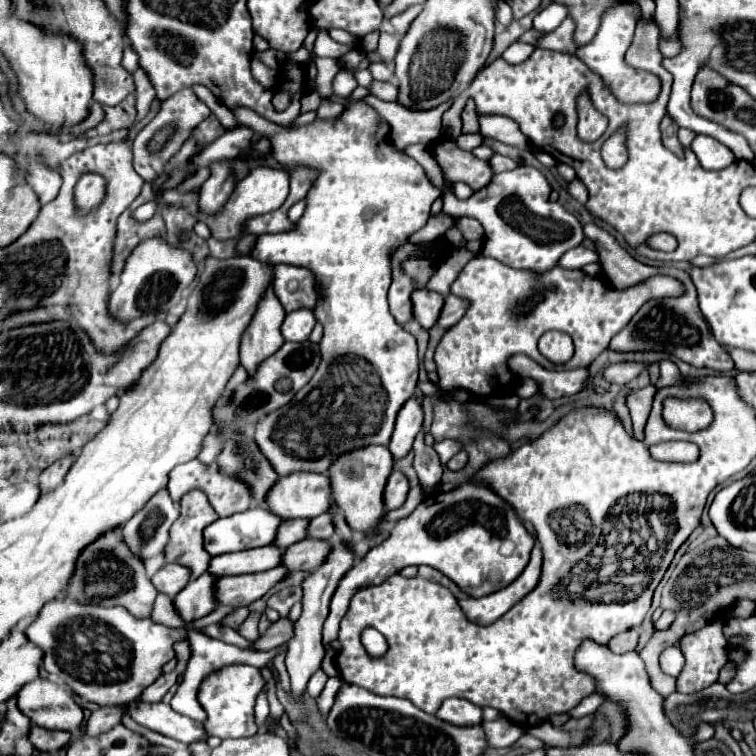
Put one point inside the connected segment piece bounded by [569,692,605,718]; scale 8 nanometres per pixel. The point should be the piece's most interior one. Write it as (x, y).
(591, 703)

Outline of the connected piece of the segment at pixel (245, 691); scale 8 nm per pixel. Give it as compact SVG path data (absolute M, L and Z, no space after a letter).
M233 664L225 666L213 674L209 674L201 686L199 686L199 704L207 712L205 730L209 736L219 738L243 738L253 736L259 728L255 724L255 698L265 686L265 680L261 678L259 668L247 666L247 664Z

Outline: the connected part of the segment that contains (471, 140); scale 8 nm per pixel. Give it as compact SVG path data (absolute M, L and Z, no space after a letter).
M461 134L459 138L457 138L457 146L461 146L461 150L473 150L473 148L477 148L477 146L481 146L483 144L483 134Z

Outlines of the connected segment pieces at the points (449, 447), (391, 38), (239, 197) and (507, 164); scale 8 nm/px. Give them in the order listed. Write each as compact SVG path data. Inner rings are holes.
M443 440L443 442L435 444L433 448L437 450L437 454L439 454L439 458L441 458L441 464L447 464L457 452L463 450L463 444L461 444L459 440Z
M381 30L381 38L379 38L379 56L387 62L387 66L393 66L393 58L397 54L397 48L399 48L399 38L395 34L389 34L385 30Z
M255 168L251 170L237 186L235 186L235 192L231 194L229 202L225 204L225 210L221 214L215 214L213 218L201 214L197 210L197 194L187 194L187 196L161 196L161 200L165 204L183 204L195 218L199 218L201 222L209 224L211 232L213 232L213 238L219 238L219 240L227 240L227 238L233 238L233 236L239 236L241 234L241 224L251 218L251 216L259 216L259 214L267 214L267 212L273 212L277 208L281 208L281 204L285 202L289 194L289 178L283 170L273 170L273 168Z
M495 154L495 156L489 160L489 164L493 166L493 172L495 172L495 174L505 172L505 170L513 170L513 168L519 166L515 160L511 160L509 156L501 156L501 154Z

